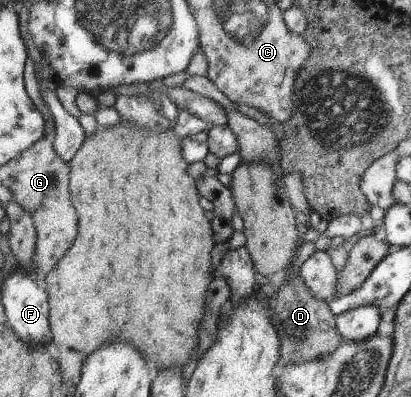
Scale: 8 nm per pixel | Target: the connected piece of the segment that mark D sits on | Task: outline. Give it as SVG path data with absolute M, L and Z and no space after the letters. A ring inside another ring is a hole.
M300 275L280 287L272 307L271 322L282 341L280 349L284 367L292 360L296 360L298 364L305 364L333 354L343 341L335 317L330 311L329 302L316 299Z

